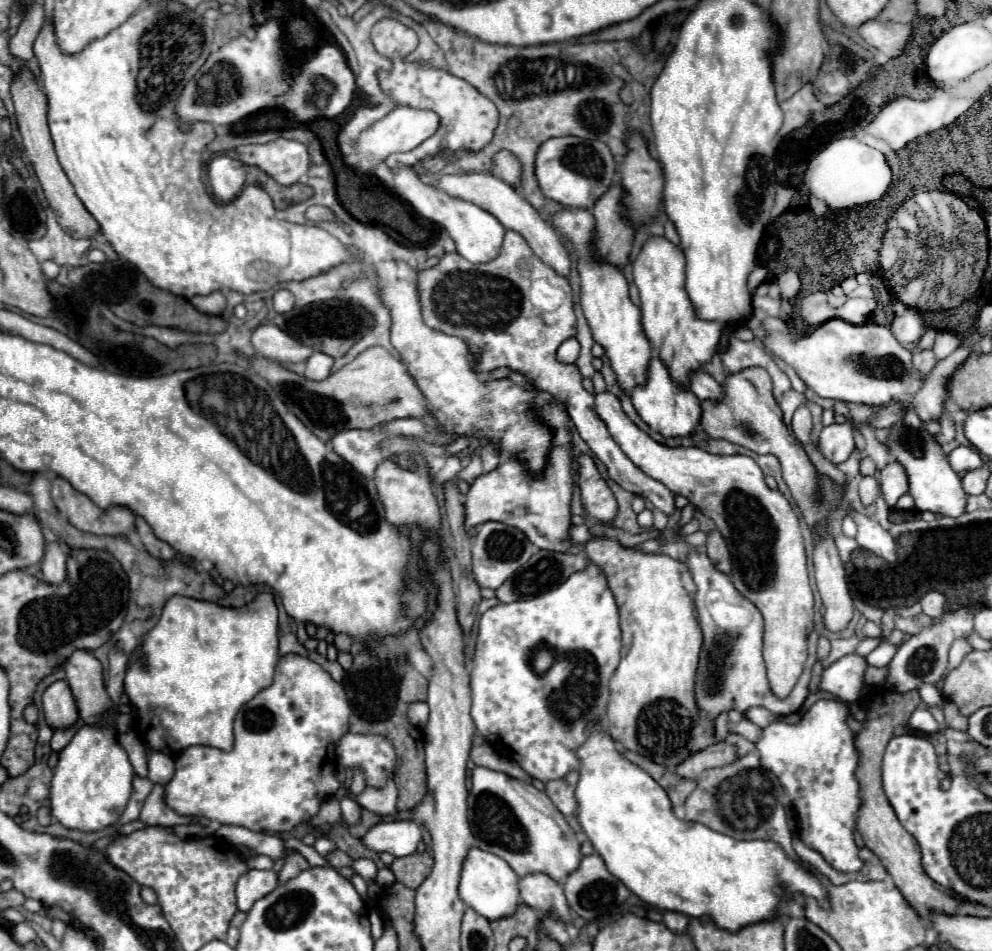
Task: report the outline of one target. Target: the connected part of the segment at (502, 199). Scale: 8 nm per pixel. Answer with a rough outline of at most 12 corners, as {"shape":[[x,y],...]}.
{"shape":[[442,174],[434,188],[472,202],[522,234],[568,278],[556,230],[518,190],[492,174]]}

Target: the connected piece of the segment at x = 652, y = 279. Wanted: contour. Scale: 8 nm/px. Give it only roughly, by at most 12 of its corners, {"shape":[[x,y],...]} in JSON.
{"shape":[[664,236],[632,262],[644,332],[672,378],[716,352],[722,324],[696,316],[684,252]]}

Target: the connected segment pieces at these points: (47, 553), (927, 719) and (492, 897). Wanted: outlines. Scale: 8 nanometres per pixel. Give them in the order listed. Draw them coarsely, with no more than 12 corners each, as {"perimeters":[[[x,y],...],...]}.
{"perimeters":[[[58,542],[46,544],[40,562],[46,582],[66,578],[66,558]],[[916,708],[910,726],[918,732],[938,732],[938,722],[926,708]],[[470,848],[458,894],[488,920],[522,904],[518,874]]]}

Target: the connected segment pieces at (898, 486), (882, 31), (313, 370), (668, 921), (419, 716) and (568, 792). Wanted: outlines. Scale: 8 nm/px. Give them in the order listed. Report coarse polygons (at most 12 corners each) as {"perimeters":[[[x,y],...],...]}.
{"perimeters":[[[898,462],[880,470],[880,492],[888,506],[908,492]],[[868,20],[858,34],[888,58],[908,46],[912,24]],[[324,352],[308,358],[304,376],[312,380],[326,378],[334,366],[334,358]],[[662,912],[672,932],[686,932],[688,920],[680,912]],[[412,702],[408,720],[424,728],[428,722],[428,704]],[[568,772],[546,782],[554,806],[570,816],[576,810],[576,778]]]}

